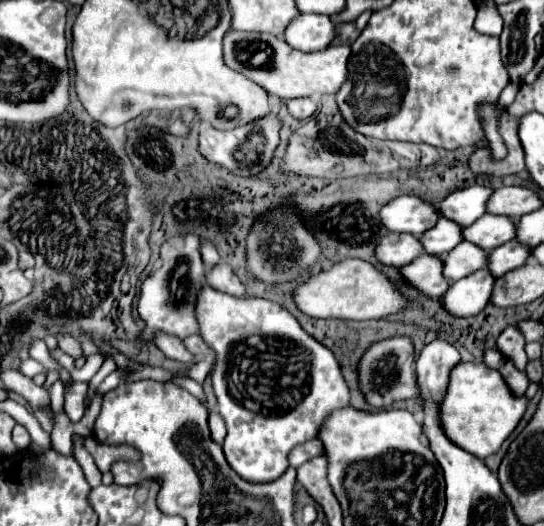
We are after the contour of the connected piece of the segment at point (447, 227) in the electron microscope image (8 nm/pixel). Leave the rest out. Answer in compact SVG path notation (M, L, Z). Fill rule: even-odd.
M441 218L435 228L431 228L421 236L421 242L425 244L425 252L437 256L447 256L463 240L465 240L463 226L449 218Z

